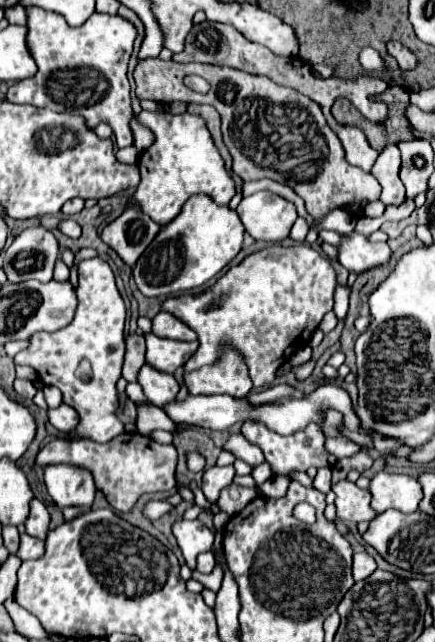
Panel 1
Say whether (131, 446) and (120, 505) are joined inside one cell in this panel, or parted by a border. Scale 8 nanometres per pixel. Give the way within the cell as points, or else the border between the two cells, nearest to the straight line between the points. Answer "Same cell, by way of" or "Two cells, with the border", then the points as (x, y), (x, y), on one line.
Same cell, by way of (121, 484)

